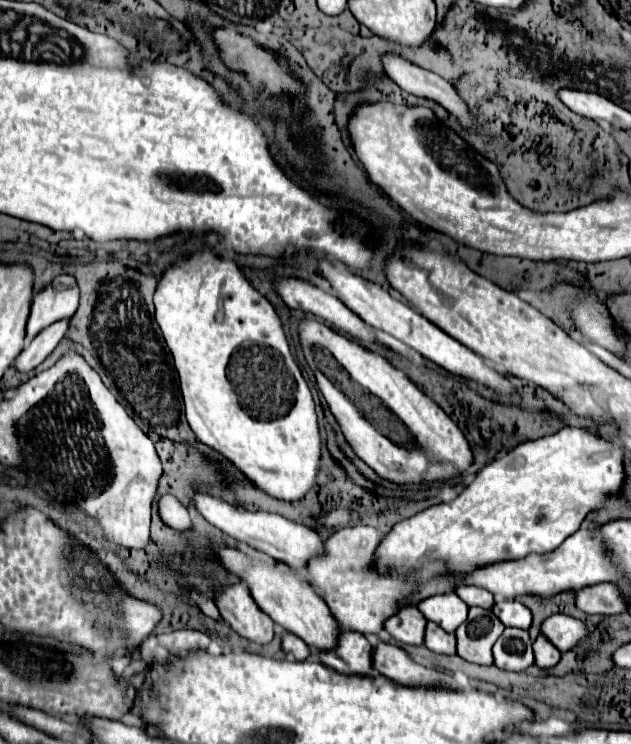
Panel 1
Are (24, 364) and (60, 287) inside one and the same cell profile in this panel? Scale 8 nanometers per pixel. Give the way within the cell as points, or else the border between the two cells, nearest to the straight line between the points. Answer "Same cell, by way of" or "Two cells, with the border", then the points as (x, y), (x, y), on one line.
Two cells, with the border (25, 344), (29, 344), (41, 330), (50, 326), (53, 322), (57, 322), (61, 318), (70, 318)

